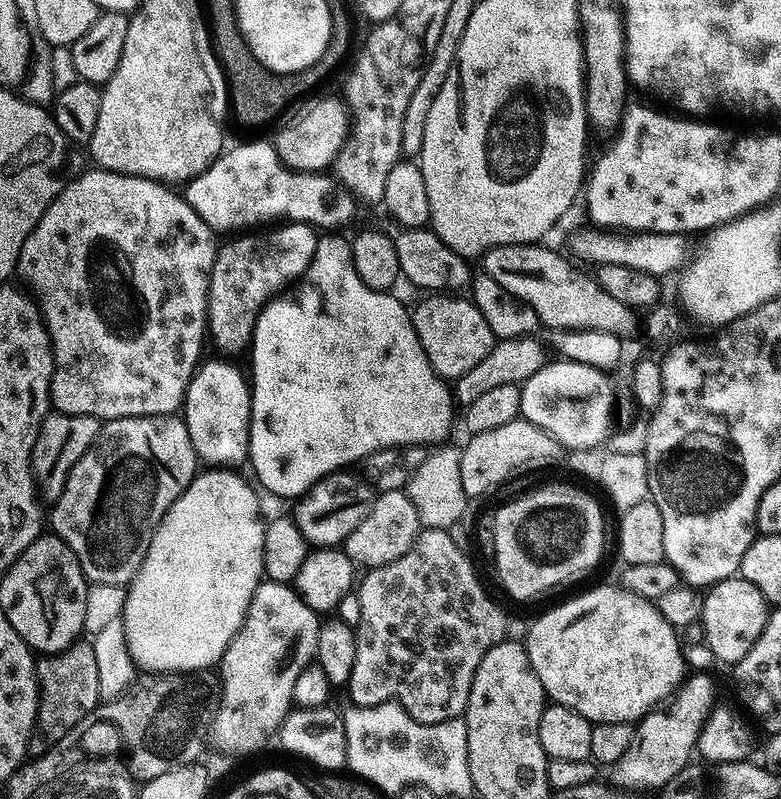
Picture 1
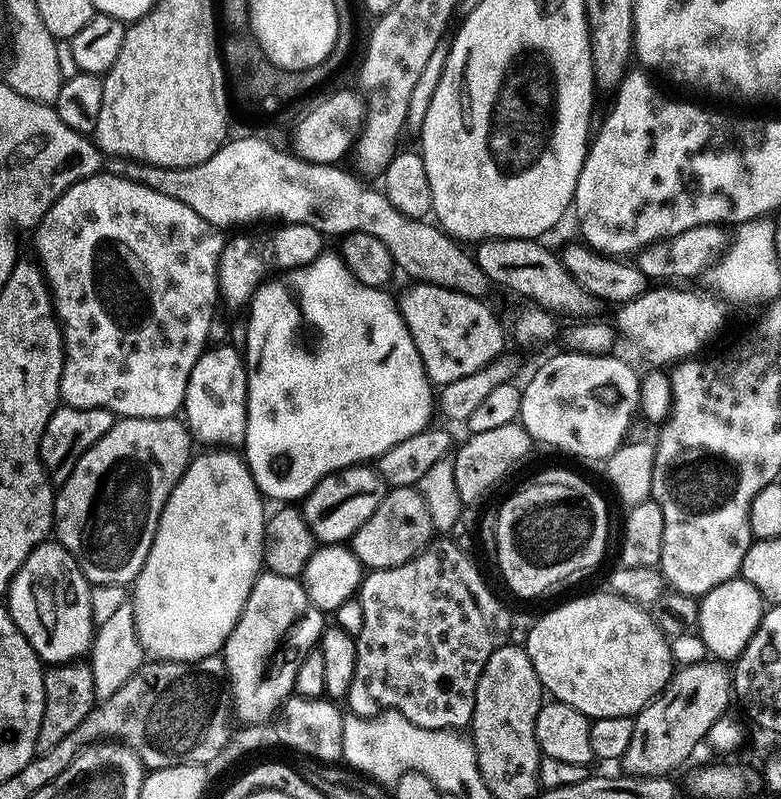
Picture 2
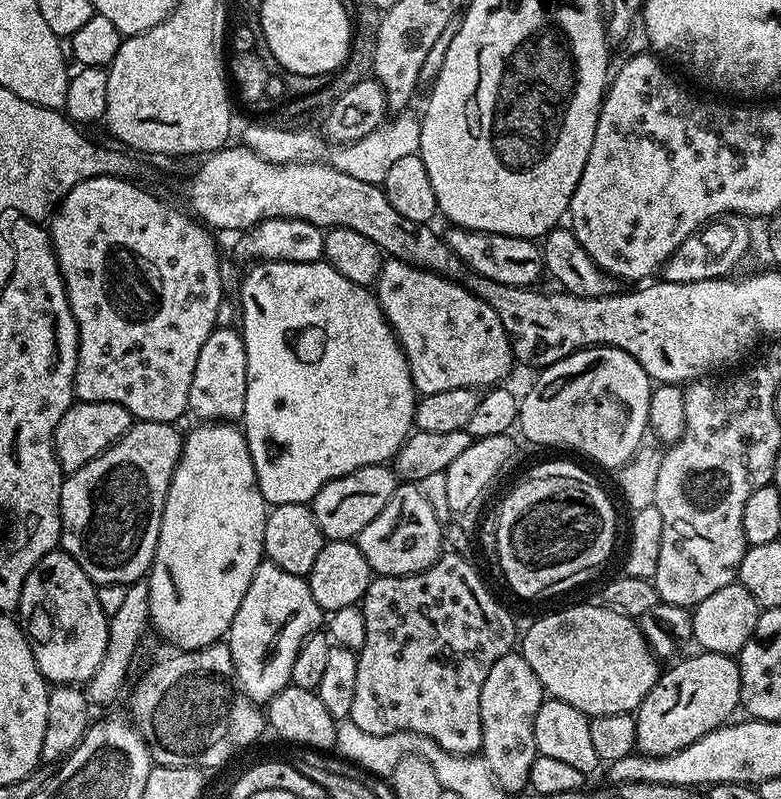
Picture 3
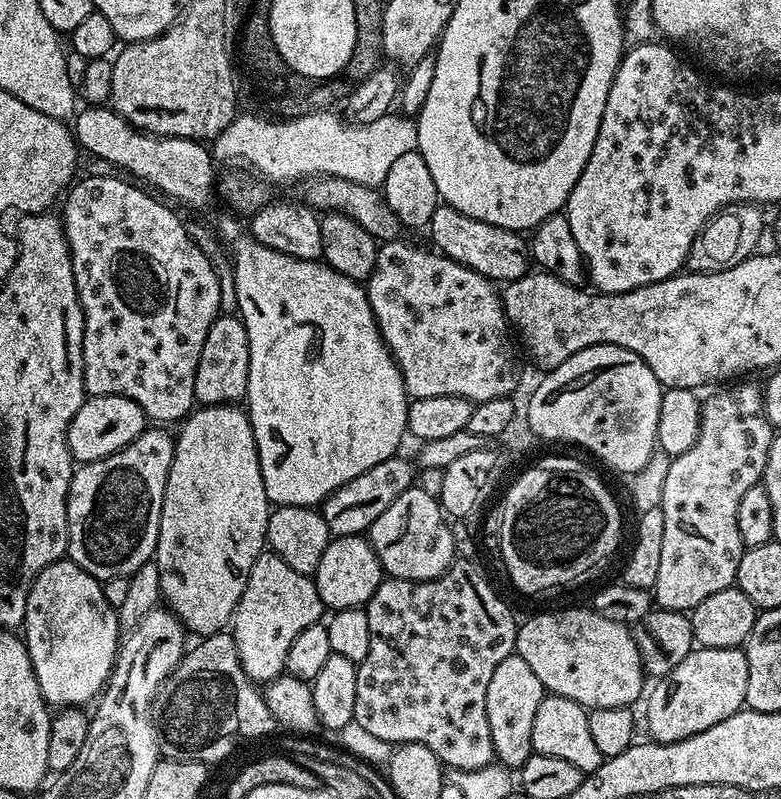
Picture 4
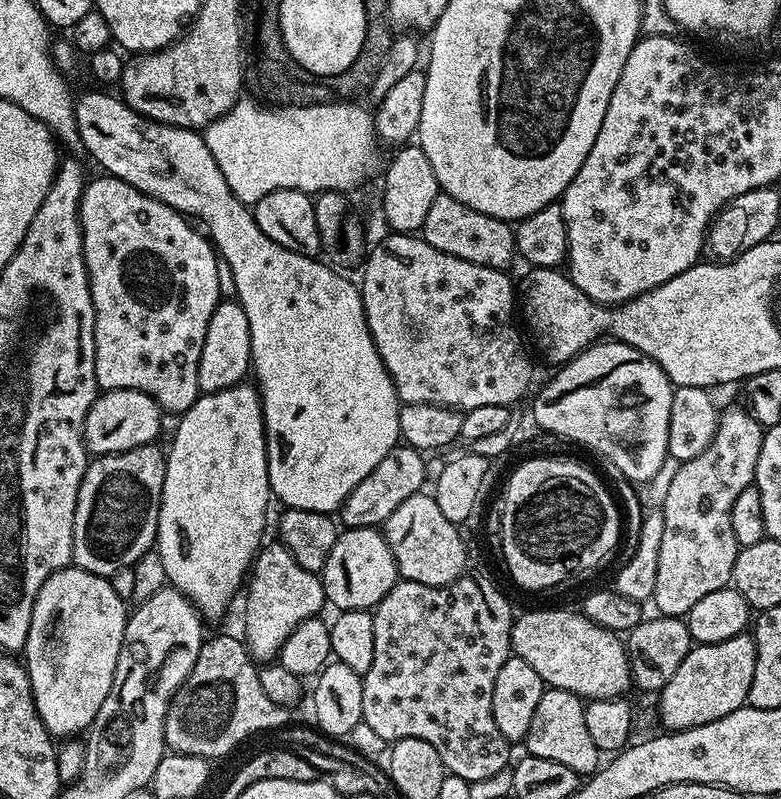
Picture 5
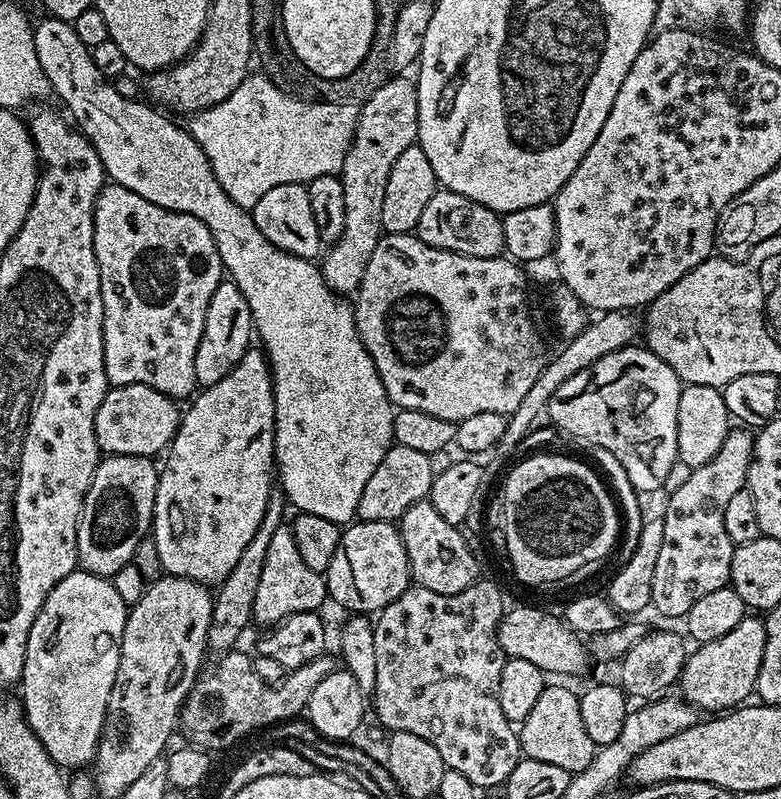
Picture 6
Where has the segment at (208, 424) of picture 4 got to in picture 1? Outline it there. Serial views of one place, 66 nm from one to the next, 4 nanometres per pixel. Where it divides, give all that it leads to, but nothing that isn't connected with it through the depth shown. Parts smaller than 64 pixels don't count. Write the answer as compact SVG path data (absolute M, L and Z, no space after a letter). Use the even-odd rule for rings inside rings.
M224 466L197 471L184 493L160 519L144 565L127 585L128 597L122 619L127 630L128 649L141 669L195 672L219 665L228 643L246 618L254 590L265 579L262 562L265 523L259 514L258 492L236 472L239 471Z

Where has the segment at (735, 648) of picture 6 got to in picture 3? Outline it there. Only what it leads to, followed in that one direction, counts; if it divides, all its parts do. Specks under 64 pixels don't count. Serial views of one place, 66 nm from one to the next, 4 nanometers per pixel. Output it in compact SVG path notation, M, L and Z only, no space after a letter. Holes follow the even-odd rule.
M700 650L697 656L688 656L669 667L658 686L636 709L638 730L634 737L632 756L658 760L671 759L690 746L699 744L713 731L712 727L736 704L736 666L731 655L711 650Z

